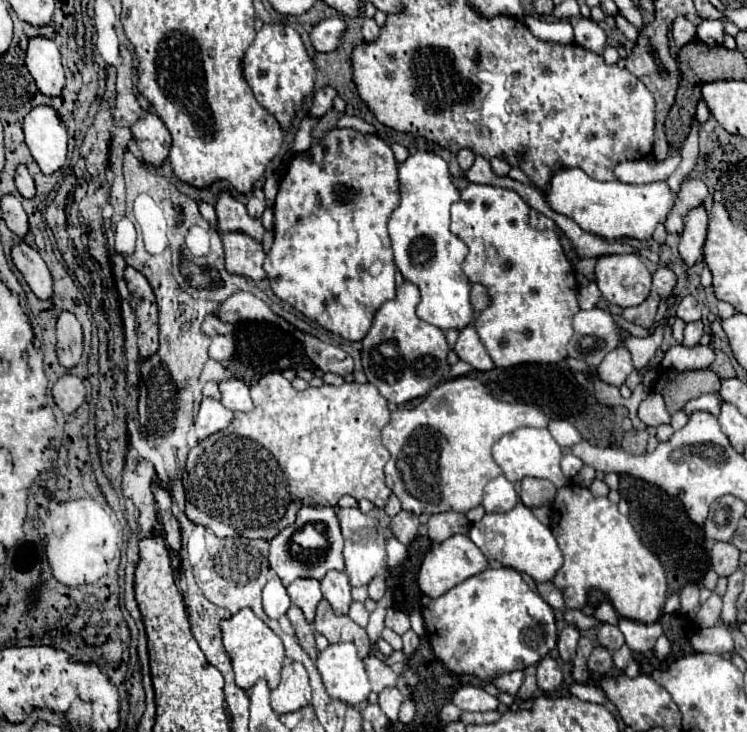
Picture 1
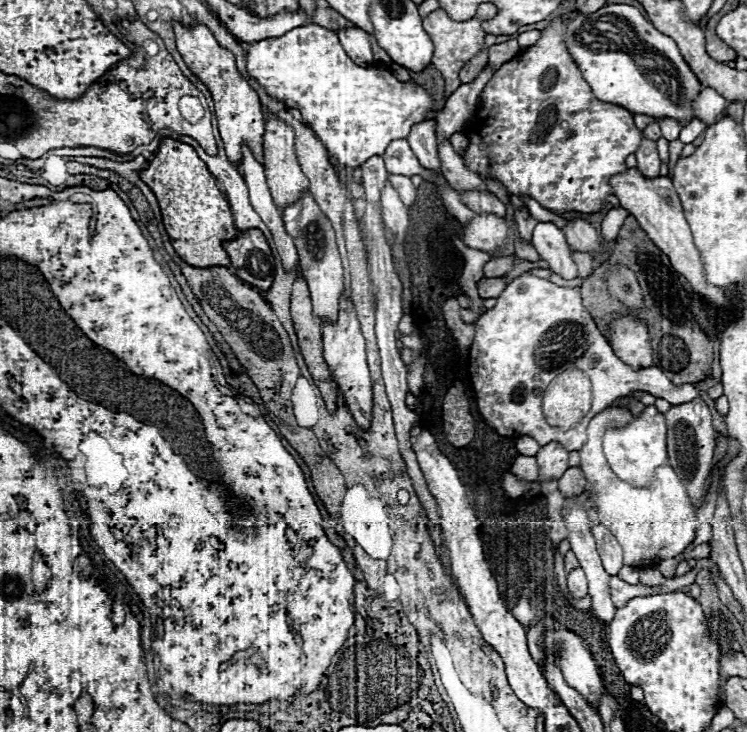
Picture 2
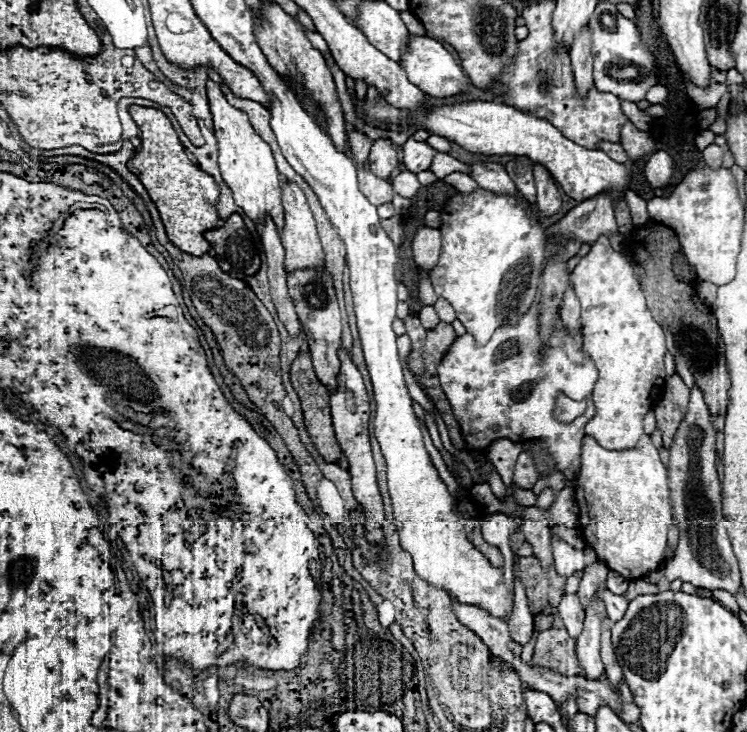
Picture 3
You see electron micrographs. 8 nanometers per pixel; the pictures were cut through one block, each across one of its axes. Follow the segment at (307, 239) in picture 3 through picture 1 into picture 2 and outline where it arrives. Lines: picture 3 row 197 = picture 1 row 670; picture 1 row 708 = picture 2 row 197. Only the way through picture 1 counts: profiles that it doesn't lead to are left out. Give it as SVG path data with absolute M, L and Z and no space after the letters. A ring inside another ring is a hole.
M266 114L266 134L264 134L264 166L268 176L268 186L274 198L274 204L282 210L284 206L296 202L304 190L308 190L308 180L300 170L294 150L294 128L284 120L278 120L274 114Z

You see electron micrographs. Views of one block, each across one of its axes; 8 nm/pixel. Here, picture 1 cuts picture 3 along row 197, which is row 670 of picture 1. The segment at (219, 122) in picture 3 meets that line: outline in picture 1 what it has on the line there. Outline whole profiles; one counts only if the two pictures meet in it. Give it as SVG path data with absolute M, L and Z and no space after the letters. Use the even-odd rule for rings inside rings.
M250 608L240 610L228 620L222 620L220 628L222 628L224 650L226 654L230 654L232 668L236 674L236 686L242 686L242 690L250 690L256 684L256 680L264 678L270 690L274 690L280 682L280 670L284 664L282 640L260 618L256 618Z

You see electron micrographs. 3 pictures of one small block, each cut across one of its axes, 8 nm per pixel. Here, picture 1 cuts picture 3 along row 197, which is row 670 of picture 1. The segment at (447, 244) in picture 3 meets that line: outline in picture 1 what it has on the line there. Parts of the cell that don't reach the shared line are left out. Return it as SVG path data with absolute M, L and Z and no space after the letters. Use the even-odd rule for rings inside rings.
M488 568L438 598L424 596L422 616L426 620L426 636L434 648L434 654L444 662L444 666L456 674L474 674L488 682L496 674L536 666L558 640L554 610L536 592L532 592L522 574L512 568Z

